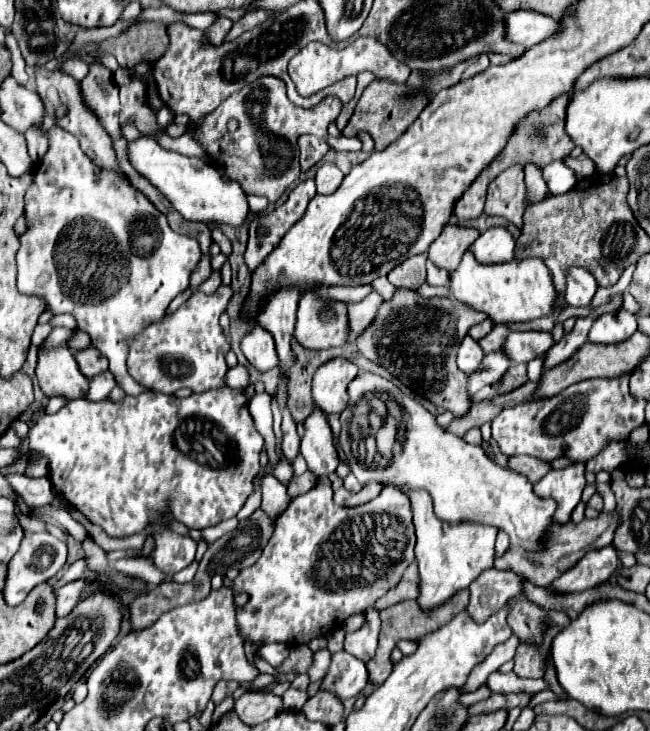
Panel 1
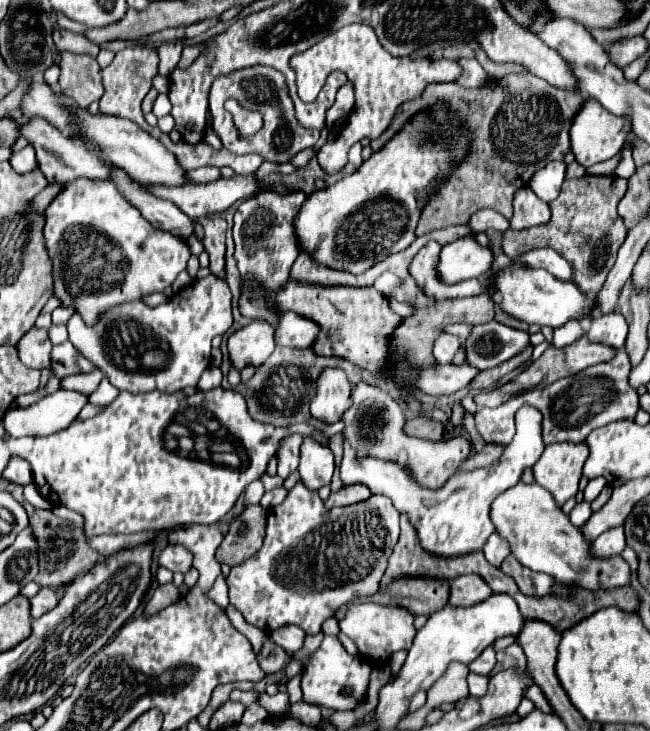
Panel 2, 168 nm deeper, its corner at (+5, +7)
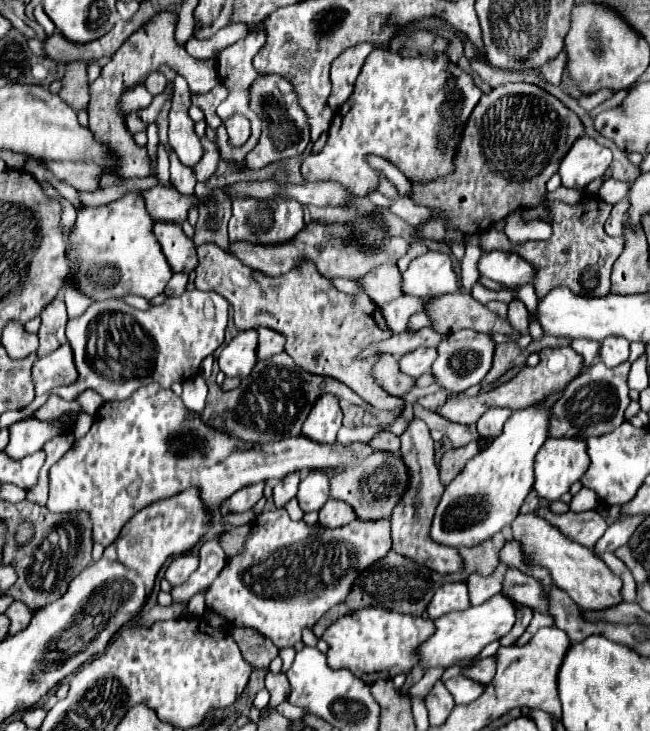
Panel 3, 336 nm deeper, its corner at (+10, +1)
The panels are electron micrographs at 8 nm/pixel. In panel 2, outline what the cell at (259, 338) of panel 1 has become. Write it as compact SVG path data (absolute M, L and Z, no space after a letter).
M253 321L251 325L231 333L229 337L229 357L233 367L243 369L247 365L259 367L275 351L273 325L267 321Z

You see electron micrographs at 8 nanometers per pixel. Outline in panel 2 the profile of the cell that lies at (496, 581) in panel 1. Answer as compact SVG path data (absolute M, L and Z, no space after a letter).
M461 575L455 581L451 581L449 603L455 607L471 607L491 595L493 595L493 591L491 591L491 587L487 587L487 583L483 583L483 577Z

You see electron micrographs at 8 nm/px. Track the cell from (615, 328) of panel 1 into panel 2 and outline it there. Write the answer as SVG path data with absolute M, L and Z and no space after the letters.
M613 311L609 315L599 315L599 319L591 319L587 337L589 341L605 343L619 349L627 337L627 321L619 311Z

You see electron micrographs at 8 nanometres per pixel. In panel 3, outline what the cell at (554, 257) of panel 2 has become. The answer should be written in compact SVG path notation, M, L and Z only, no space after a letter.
M490 251L482 253L478 261L480 277L488 277L500 285L514 287L526 285L534 281L534 267L524 261L518 253L504 253L504 251Z

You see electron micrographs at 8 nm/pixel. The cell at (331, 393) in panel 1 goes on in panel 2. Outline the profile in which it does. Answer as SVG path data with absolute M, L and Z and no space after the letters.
M325 367L317 379L317 393L311 401L311 415L325 423L335 423L351 407L351 383L339 367Z

